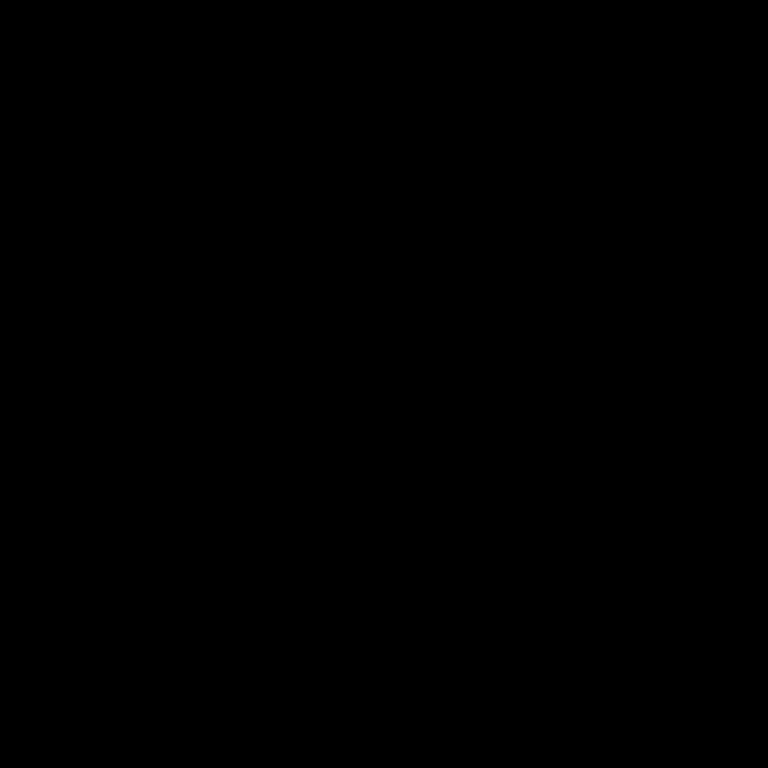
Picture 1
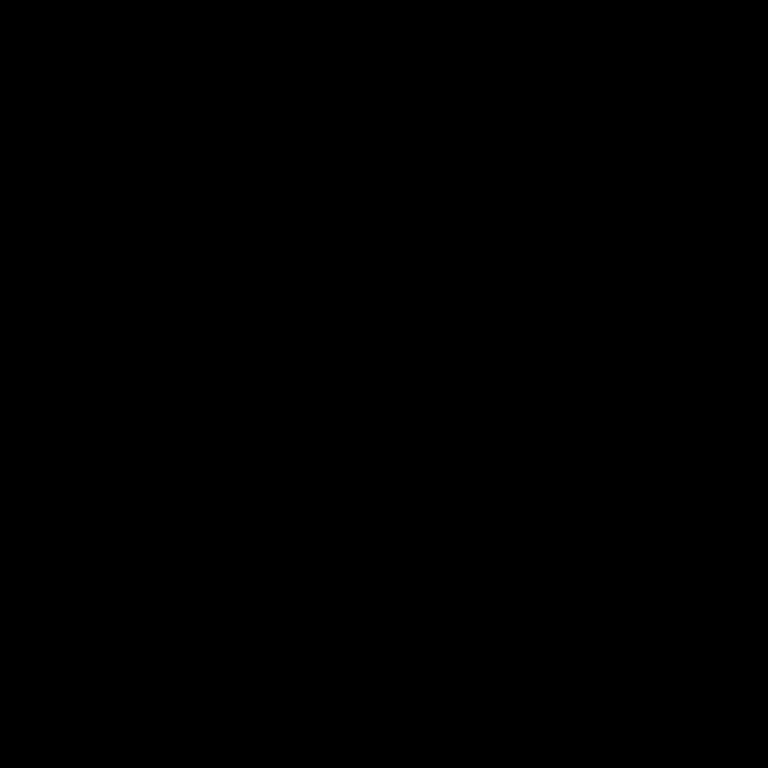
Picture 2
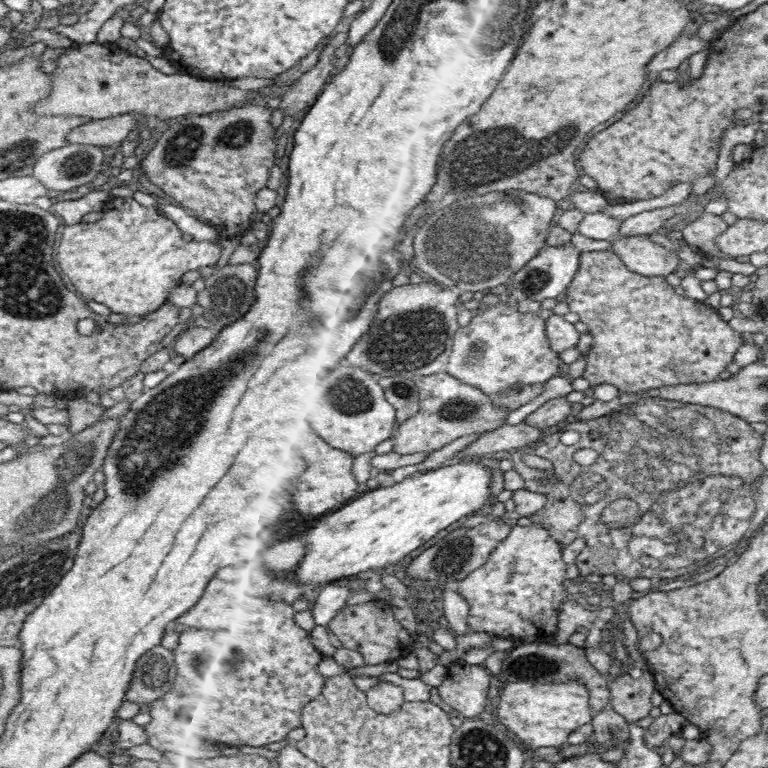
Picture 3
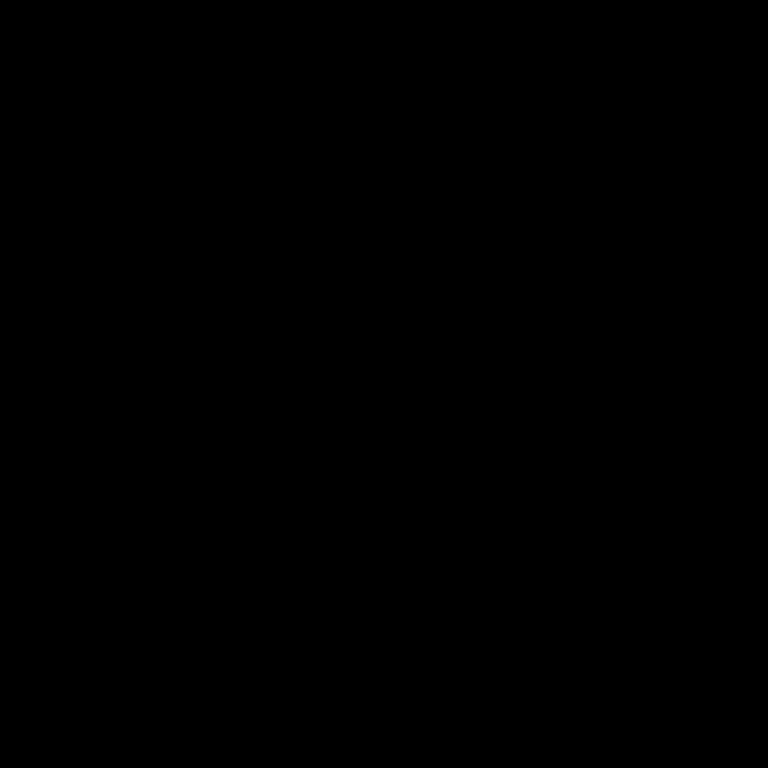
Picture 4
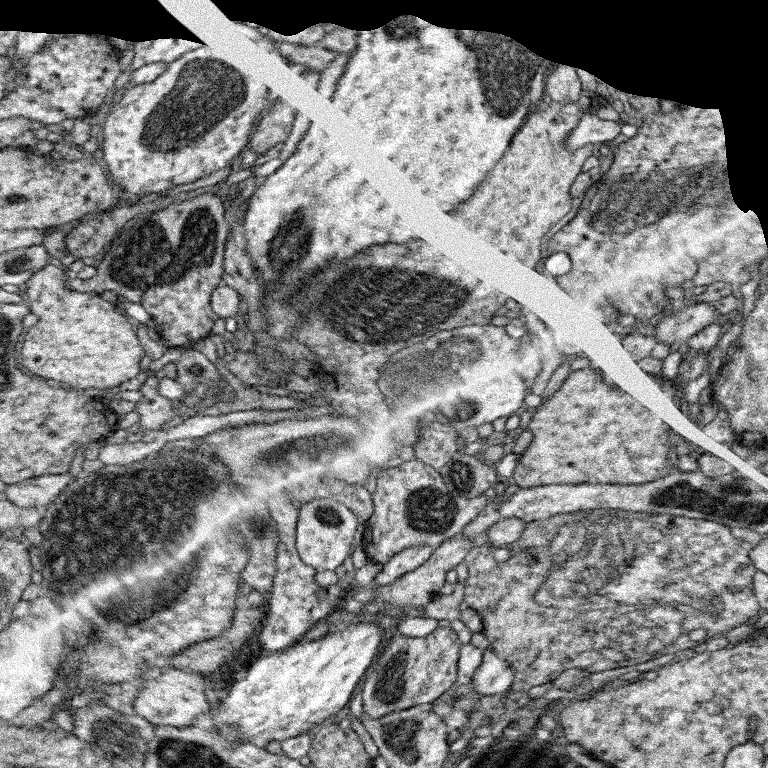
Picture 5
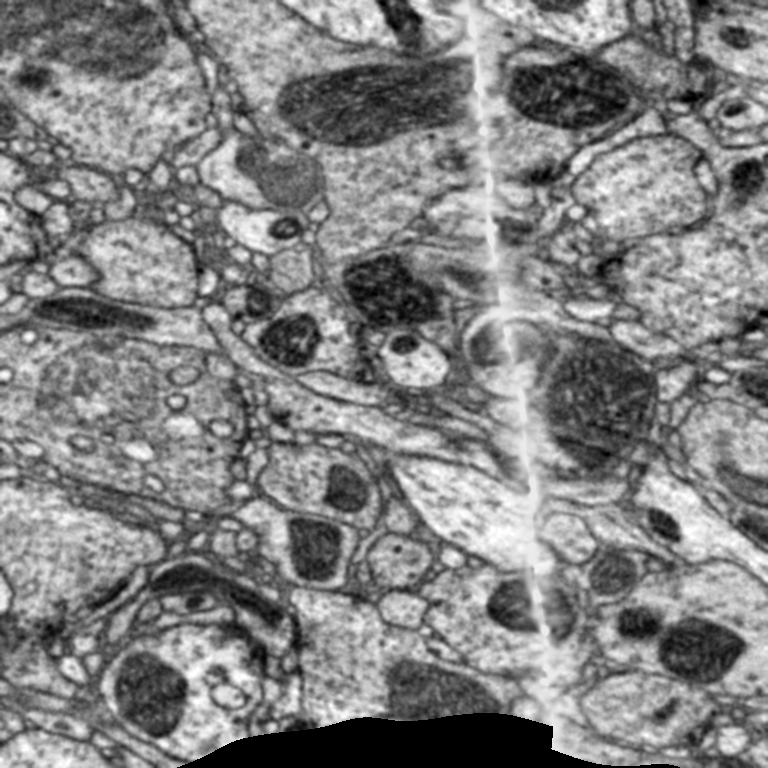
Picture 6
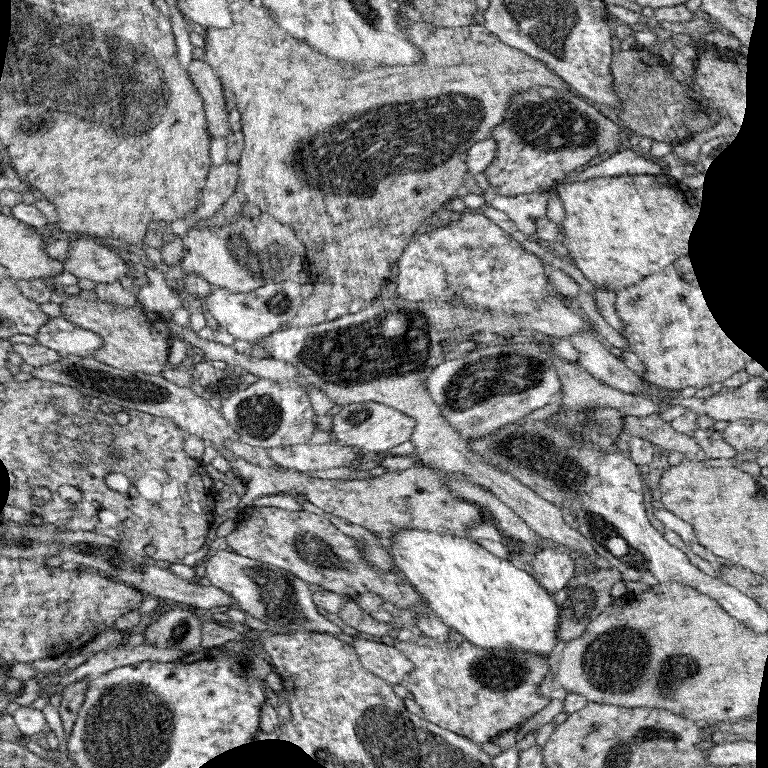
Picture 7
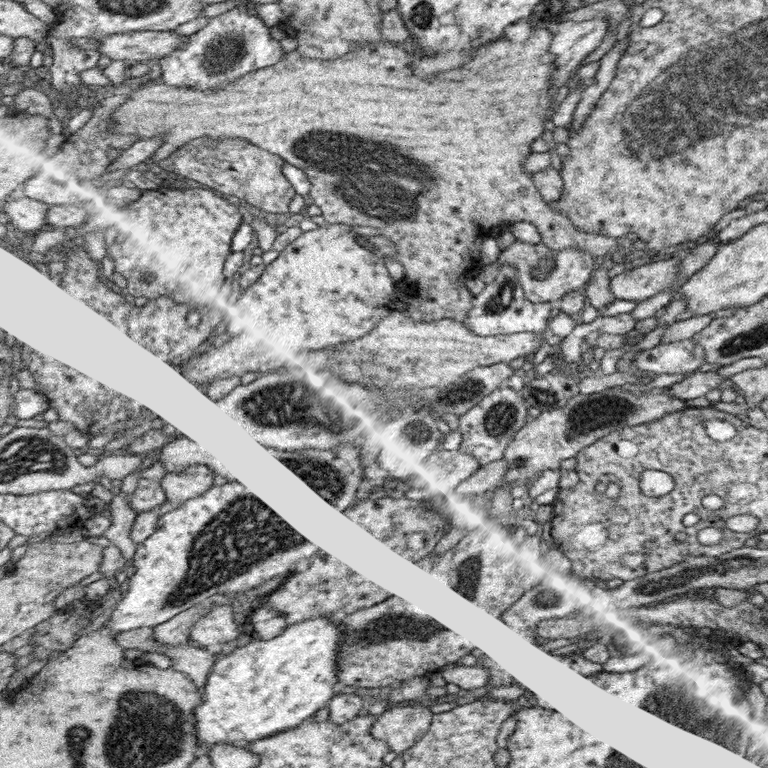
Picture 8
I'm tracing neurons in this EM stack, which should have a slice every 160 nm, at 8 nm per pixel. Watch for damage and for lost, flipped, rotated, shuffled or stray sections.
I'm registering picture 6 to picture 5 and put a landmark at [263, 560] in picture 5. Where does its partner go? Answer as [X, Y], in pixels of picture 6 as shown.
[483, 379]

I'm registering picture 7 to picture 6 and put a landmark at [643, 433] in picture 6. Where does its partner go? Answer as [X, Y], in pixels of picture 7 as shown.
[615, 474]

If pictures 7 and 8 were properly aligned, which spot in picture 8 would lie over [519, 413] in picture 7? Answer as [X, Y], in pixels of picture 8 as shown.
[287, 453]

